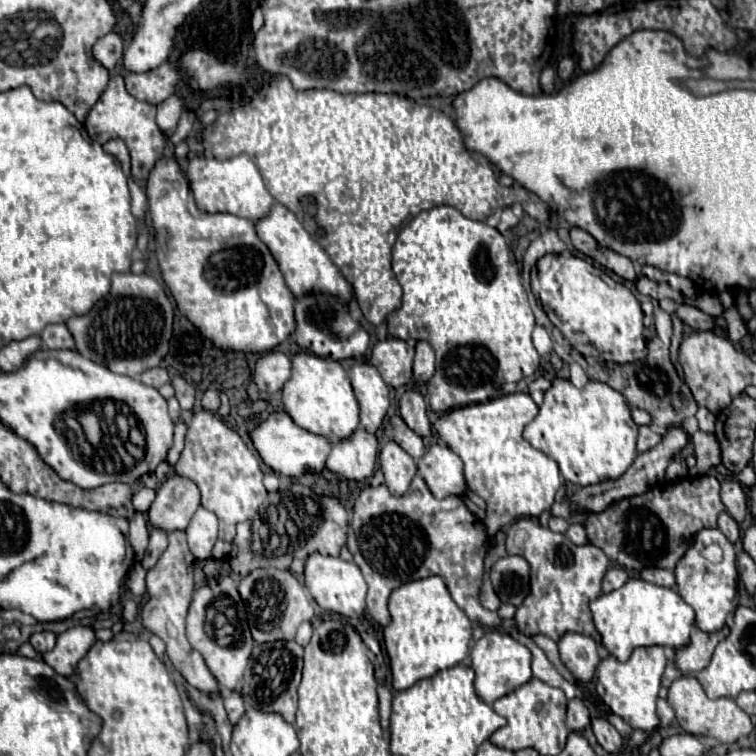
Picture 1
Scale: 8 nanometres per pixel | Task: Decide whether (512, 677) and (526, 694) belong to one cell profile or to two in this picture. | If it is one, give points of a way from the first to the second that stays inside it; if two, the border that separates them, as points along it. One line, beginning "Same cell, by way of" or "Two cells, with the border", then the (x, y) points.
Two cells, with the border (493, 706), (497, 699), (512, 693), (521, 685), (525, 685), (534, 676)

